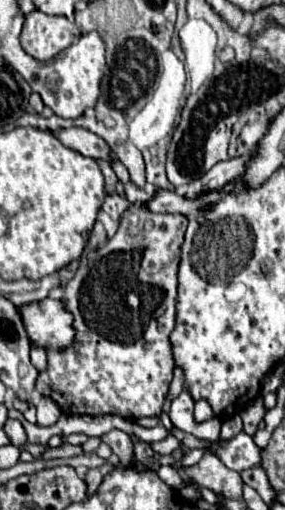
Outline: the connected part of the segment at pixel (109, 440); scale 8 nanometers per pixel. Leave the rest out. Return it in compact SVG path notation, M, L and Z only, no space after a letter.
M111 430L111 432L103 434L101 440L111 446L111 450L115 452L115 456L119 458L119 462L123 466L131 464L131 460L133 460L133 440L131 440L129 434L125 434L121 430Z

